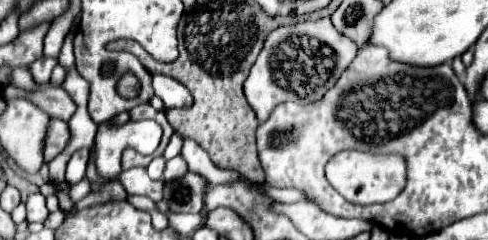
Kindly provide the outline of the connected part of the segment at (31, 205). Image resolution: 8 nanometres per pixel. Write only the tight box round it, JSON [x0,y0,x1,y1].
[25,193,49,223]

